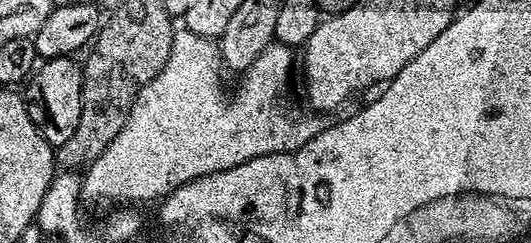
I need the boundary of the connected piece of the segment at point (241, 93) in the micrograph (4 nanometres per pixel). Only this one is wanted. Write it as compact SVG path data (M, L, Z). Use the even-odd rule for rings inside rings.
M185 26L180 27L173 38L173 46L169 50L169 62L165 62L165 66L161 70L161 74L157 74L157 78L153 78L153 82L149 82L137 94L137 98L133 102L133 106L129 110L129 118L125 122L125 126L121 126L121 134L117 134L117 138L113 138L113 142L109 142L109 146L98 156L97 159L88 164L83 176L83 196L87 200L155 200L168 196L174 188L179 188L182 184L193 182L202 176L209 174L217 174L221 170L229 170L241 166L245 162L249 162L258 156L265 154L277 154L278 152L296 152L301 146L305 146L305 142L309 142L321 130L320 117L315 114L311 116L298 116L295 112L283 112L283 108L279 105L279 95L283 92L283 87L287 84L287 79L291 76L291 52L292 49L286 44L274 42L269 44L267 49L256 58L251 66L238 77L239 85L235 88L232 96L227 96L227 92L223 89L223 74L225 75L225 67L223 60L219 55L219 45L210 36L202 36L201 34L193 34Z

